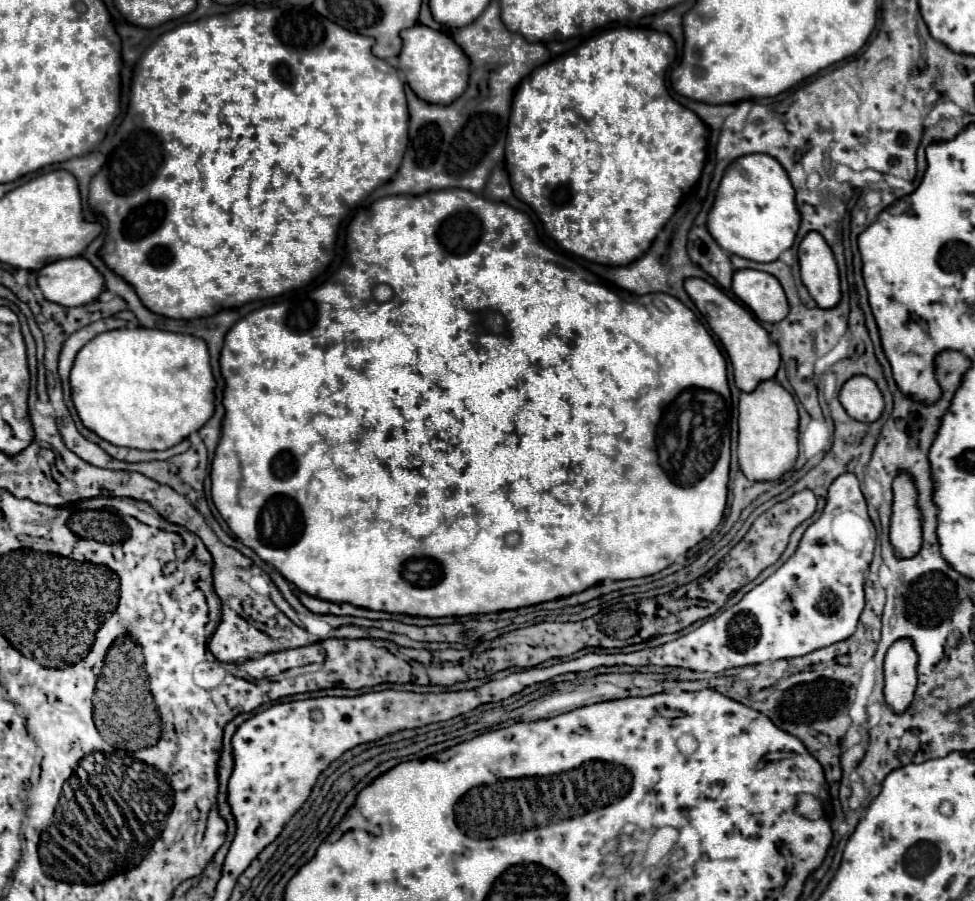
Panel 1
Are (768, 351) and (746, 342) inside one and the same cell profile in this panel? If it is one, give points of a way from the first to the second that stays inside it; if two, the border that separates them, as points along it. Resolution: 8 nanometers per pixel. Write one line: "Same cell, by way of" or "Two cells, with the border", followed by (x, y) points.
Same cell, by way of (764, 354)

